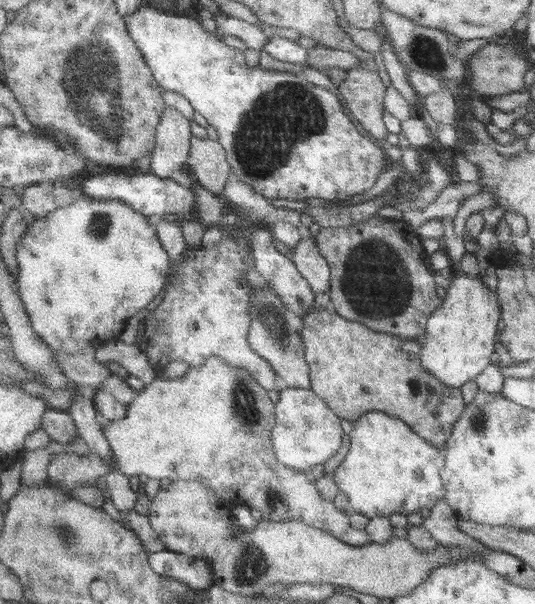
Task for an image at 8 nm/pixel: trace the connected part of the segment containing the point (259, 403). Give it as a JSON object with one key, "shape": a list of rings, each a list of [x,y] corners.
{"shape":[[[209,357],[200,367],[190,367],[182,378],[157,378],[128,405],[126,419],[103,422],[115,464],[127,477],[146,475],[158,480],[201,481],[219,493],[219,498],[241,499],[252,510],[261,512],[262,519],[274,522],[301,520],[327,530],[347,545],[369,544],[370,536],[364,530],[352,527],[346,513],[335,509],[335,503],[322,497],[308,473],[279,461],[271,440],[277,418],[276,403],[269,399],[267,391],[247,369],[232,367],[218,357]]]}

